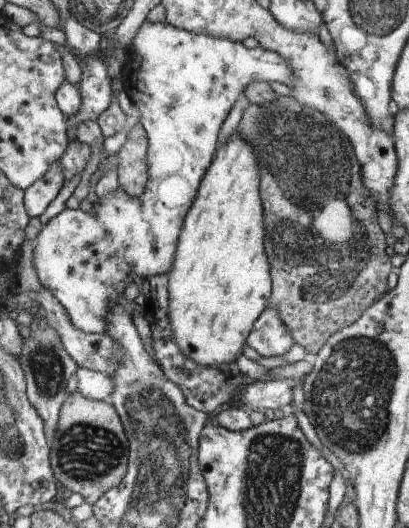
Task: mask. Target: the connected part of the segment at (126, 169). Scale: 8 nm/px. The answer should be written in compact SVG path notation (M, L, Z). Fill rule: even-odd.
M140 120L129 132L128 139L118 152L118 185L126 195L141 197L148 186L149 166L148 149L150 148L147 132Z

